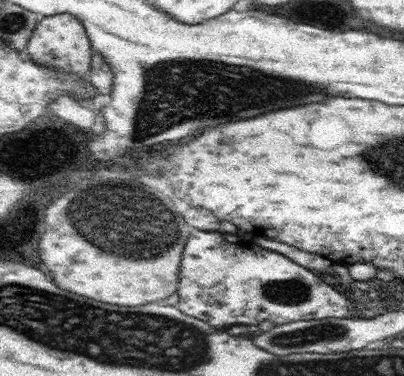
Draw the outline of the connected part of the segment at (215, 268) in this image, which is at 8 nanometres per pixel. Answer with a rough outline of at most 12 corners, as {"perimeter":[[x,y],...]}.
{"perimeter":[[193,228],[177,306],[218,330],[360,307],[237,234]]}

